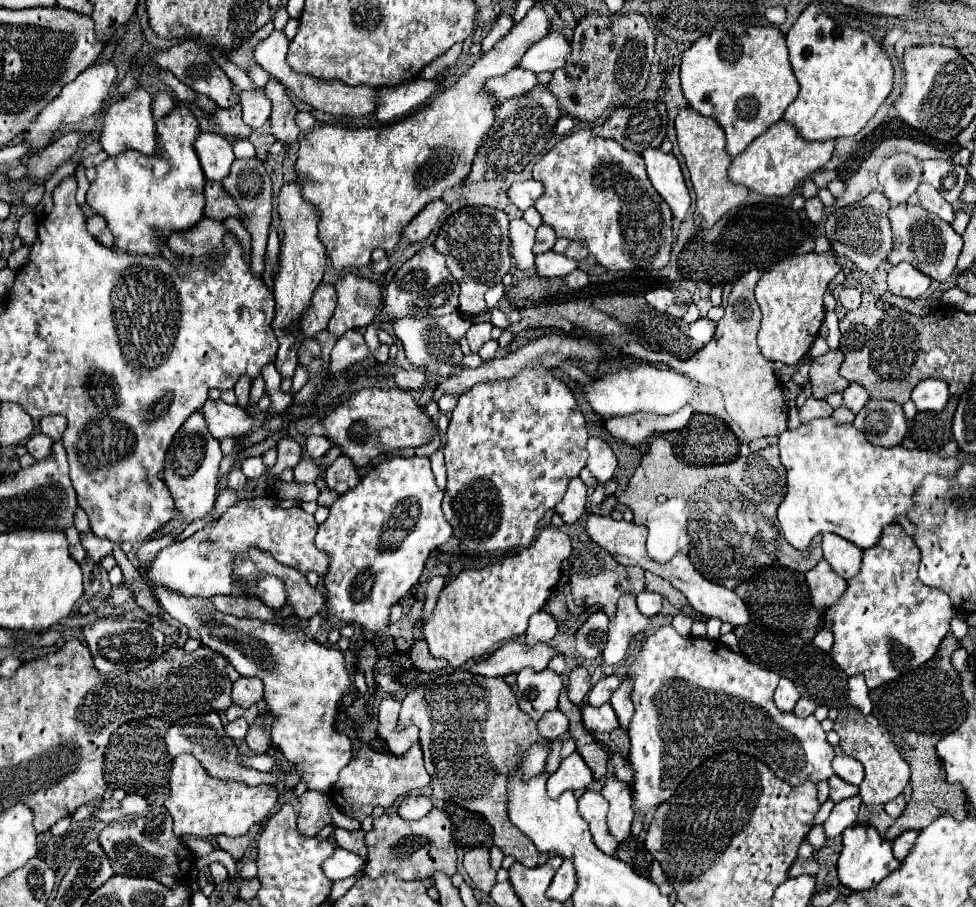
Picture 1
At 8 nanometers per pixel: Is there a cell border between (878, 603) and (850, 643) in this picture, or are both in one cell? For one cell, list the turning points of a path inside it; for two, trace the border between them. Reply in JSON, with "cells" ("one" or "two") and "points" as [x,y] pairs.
{"cells":"one","points":[[876,612],[851,628]]}

